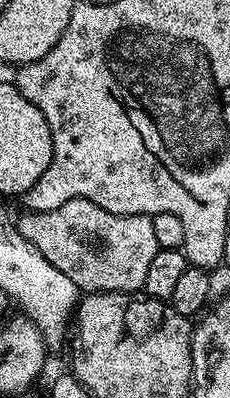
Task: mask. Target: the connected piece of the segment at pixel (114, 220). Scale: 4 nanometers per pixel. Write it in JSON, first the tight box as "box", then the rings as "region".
{"box":[18,199,160,293],"region":[[[86,199],[62,203],[62,207],[52,211],[24,211],[21,214],[18,217],[20,234],[30,239],[30,243],[34,243],[34,247],[38,247],[38,251],[42,251],[62,275],[67,275],[77,289],[88,293],[143,290],[146,271],[160,250],[158,239],[154,239],[151,216],[119,217]]]}

